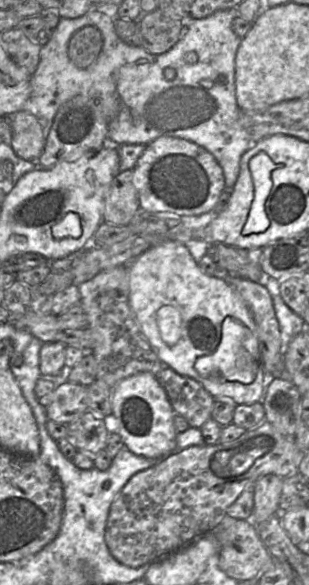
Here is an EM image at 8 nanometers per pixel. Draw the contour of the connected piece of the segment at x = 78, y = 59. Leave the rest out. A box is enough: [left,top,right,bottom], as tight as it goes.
[68,26,102,69]

